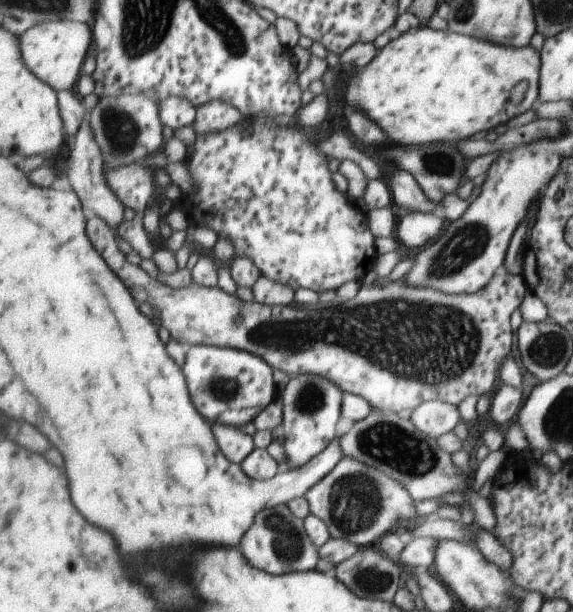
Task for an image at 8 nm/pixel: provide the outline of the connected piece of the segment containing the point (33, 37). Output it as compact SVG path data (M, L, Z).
M59 20L36 25L22 34L20 40L22 56L29 69L40 77L41 81L48 82L57 91L69 91L75 89L82 75L81 69L91 49L91 43L94 43L94 35L89 24Z

